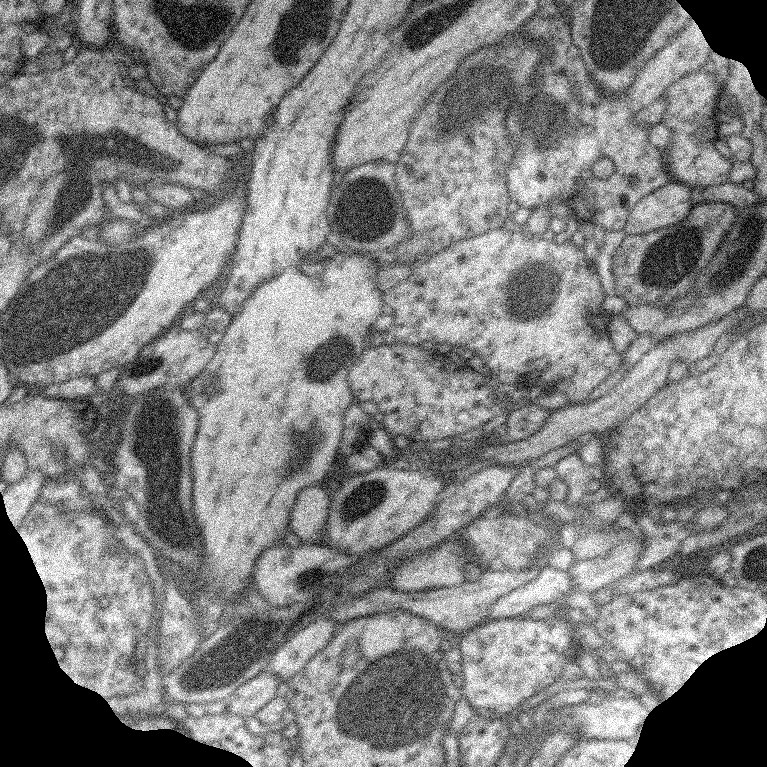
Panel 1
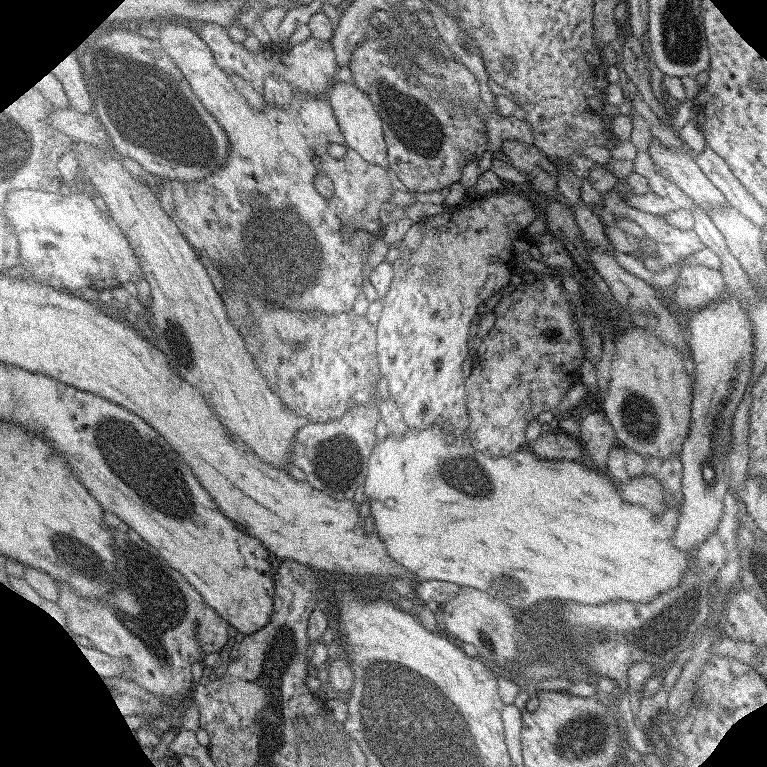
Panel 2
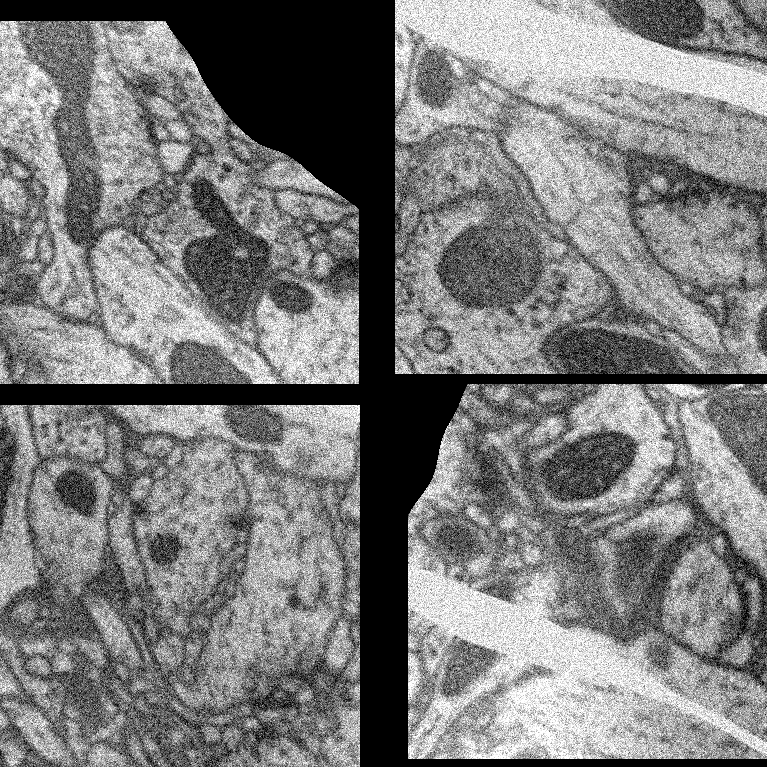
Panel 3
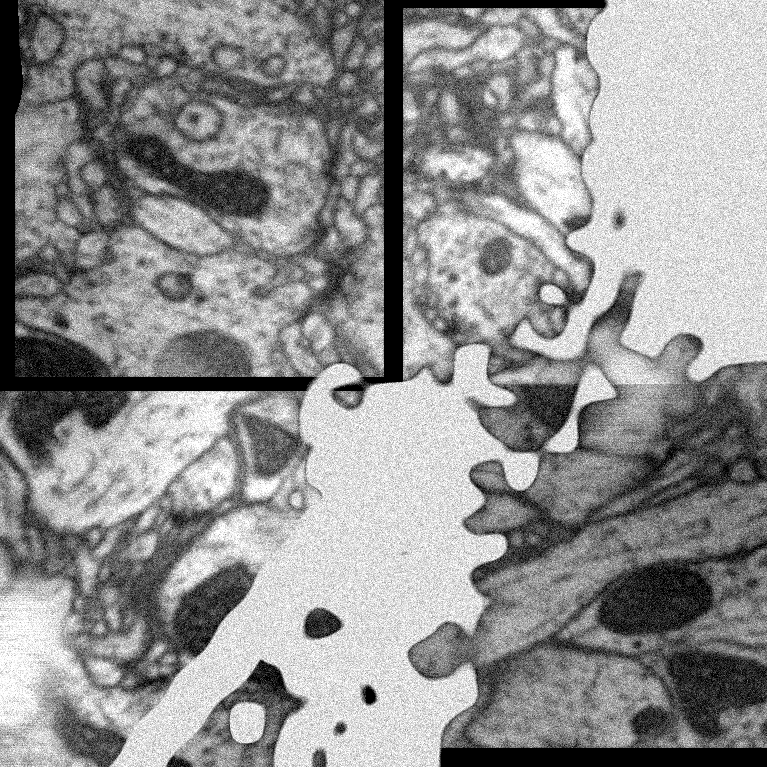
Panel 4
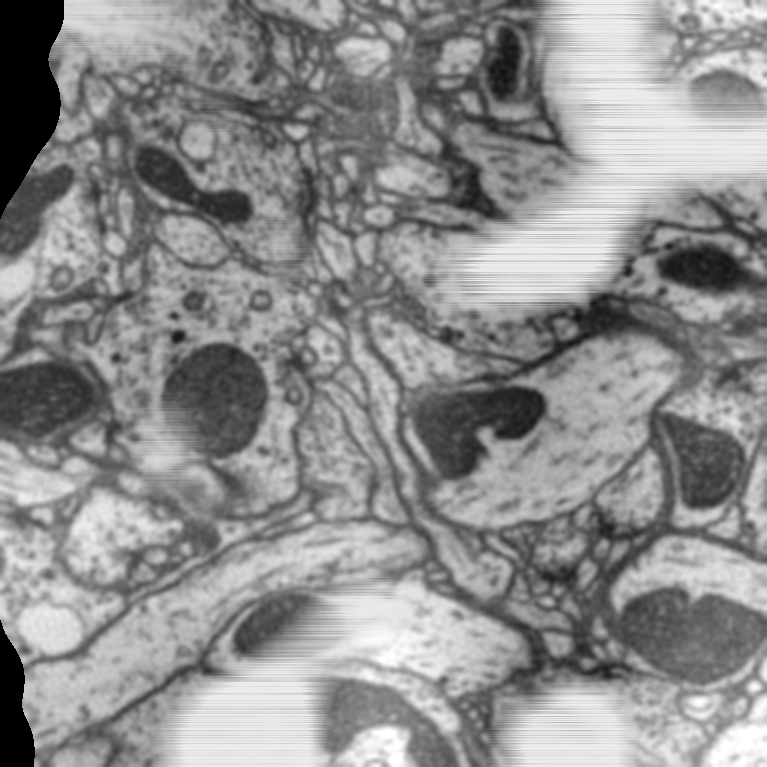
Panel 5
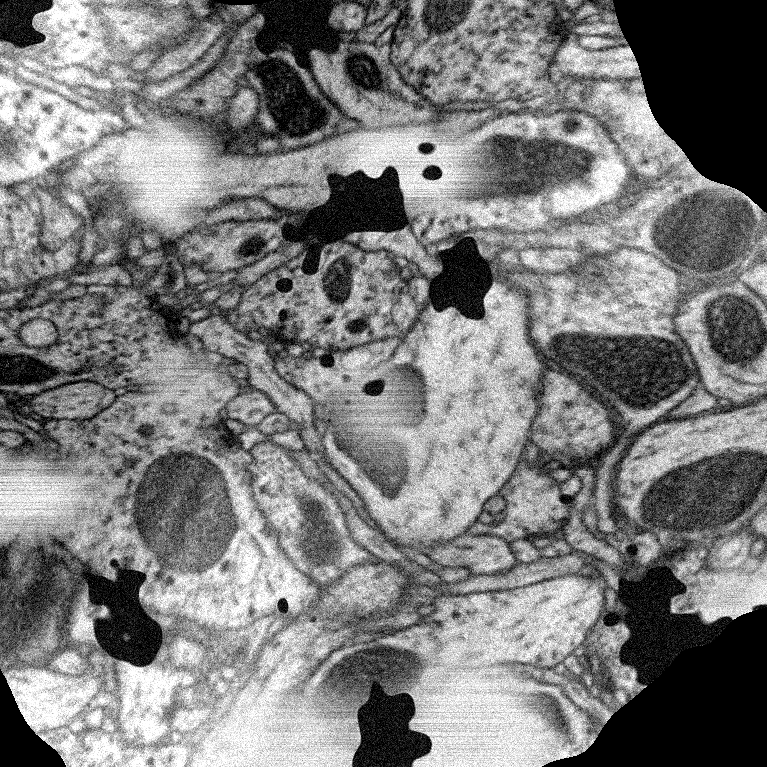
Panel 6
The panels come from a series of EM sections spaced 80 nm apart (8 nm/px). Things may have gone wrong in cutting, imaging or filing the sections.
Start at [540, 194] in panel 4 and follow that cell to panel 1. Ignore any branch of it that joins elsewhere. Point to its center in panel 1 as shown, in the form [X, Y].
[369, 510]

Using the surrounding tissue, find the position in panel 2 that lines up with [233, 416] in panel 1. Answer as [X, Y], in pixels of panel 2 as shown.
[547, 569]

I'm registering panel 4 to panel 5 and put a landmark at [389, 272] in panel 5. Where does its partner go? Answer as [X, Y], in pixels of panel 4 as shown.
[409, 264]

